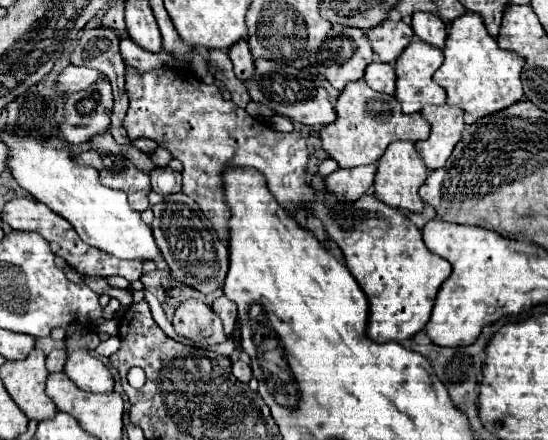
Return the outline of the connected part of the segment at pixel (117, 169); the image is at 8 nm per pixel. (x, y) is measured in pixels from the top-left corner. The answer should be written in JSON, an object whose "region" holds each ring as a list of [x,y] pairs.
{"region":[[[100,153],[100,155],[102,155],[100,183],[112,189],[126,191],[128,201],[136,211],[148,209],[150,177],[140,169],[136,169],[124,155],[114,155],[114,153]]]}

